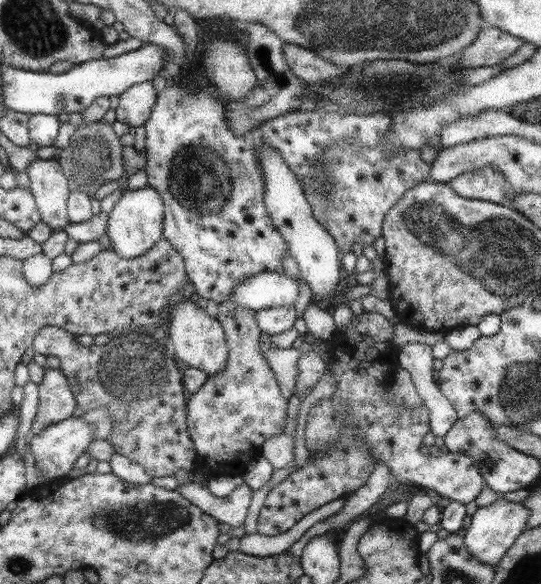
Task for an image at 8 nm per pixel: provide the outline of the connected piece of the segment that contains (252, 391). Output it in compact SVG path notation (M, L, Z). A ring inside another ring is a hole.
M226 300L219 304L217 319L228 336L228 364L222 372L207 378L204 386L191 396L189 433L198 456L210 472L222 468L226 475L234 476L236 466L248 464L268 438L282 434L288 422L288 401L284 400L276 375L261 353L257 312Z

